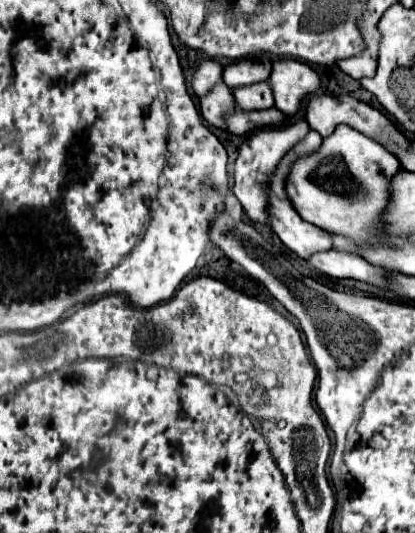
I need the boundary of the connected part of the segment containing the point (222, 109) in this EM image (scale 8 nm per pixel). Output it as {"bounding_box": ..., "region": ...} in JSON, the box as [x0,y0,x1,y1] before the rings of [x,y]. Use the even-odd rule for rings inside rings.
{"bounding_box":[199,82,235,128],"region":[[[217,82],[205,96],[199,96],[199,108],[201,108],[203,118],[209,124],[213,124],[217,128],[223,128],[221,120],[219,120],[221,114],[227,114],[229,108],[235,108],[231,88],[225,86],[223,82]]]}

